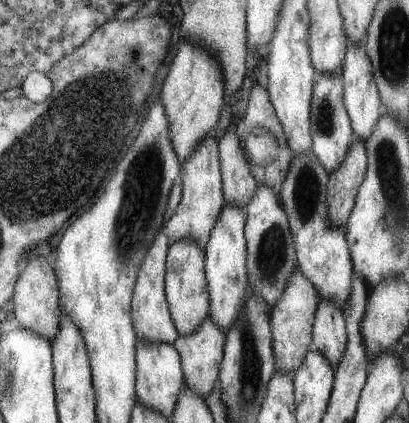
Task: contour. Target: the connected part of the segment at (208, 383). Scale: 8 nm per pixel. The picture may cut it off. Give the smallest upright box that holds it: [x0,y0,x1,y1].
[173,317,227,398]

